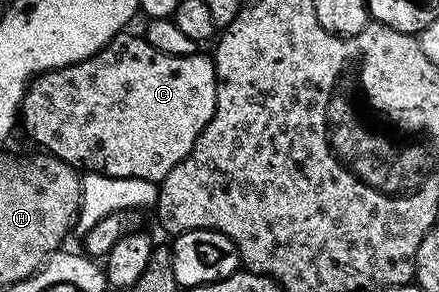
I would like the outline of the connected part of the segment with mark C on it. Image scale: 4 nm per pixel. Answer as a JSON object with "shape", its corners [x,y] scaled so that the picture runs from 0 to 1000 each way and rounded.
{"shape":[[[287,103],[267,113],[253,130],[253,144],[244,144],[244,158],[235,158],[216,188],[189,212],[171,212],[162,226],[144,226],[77,260],[57,308],[57,332],[48,342],[43,411],[50,428],[57,421],[68,473],[80,490],[96,493],[103,503],[96,510],[109,531],[132,534],[137,548],[153,555],[164,575],[178,579],[187,592],[223,589],[237,603],[260,603],[262,610],[326,610],[364,623],[392,575],[408,568],[408,555],[417,555],[417,541],[426,541],[426,527],[435,527],[453,459],[462,459],[472,418],[481,418],[494,346],[494,233],[474,188],[392,192],[371,185],[371,171],[353,171],[353,158],[337,151],[328,120],[301,123],[298,110]]]}

